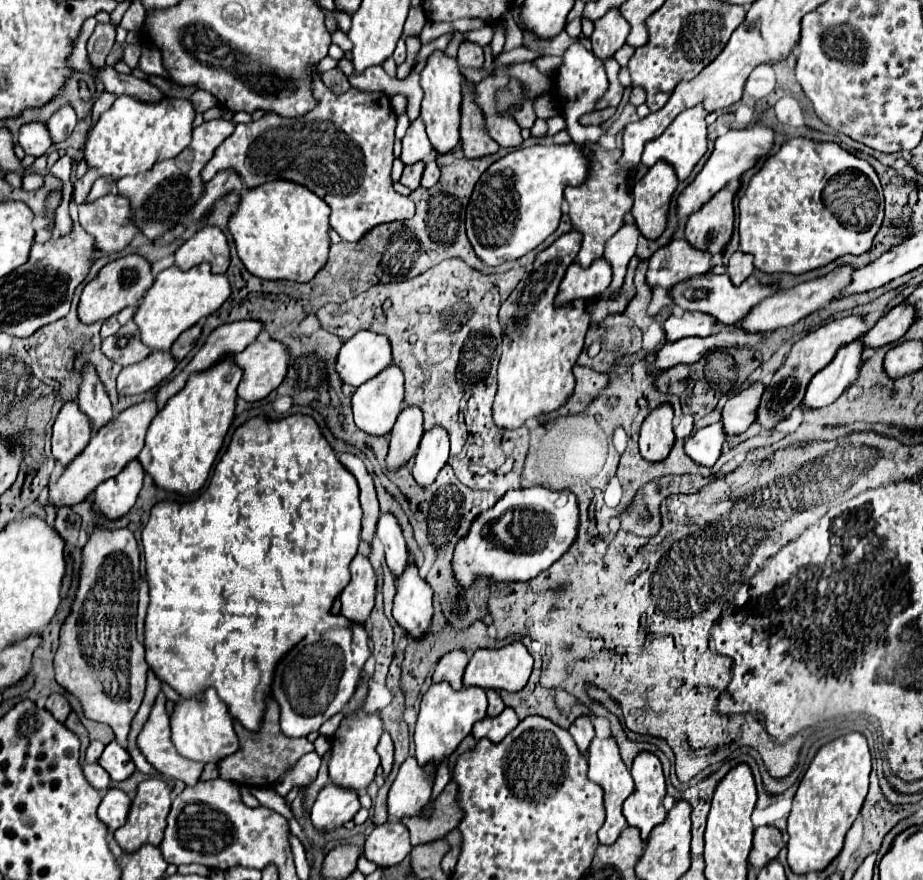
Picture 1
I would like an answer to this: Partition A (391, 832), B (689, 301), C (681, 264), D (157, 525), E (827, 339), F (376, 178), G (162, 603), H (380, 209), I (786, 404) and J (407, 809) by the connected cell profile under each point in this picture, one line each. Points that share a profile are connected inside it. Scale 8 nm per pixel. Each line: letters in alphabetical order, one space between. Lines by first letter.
A
B
C
D G
E I
F H
J

